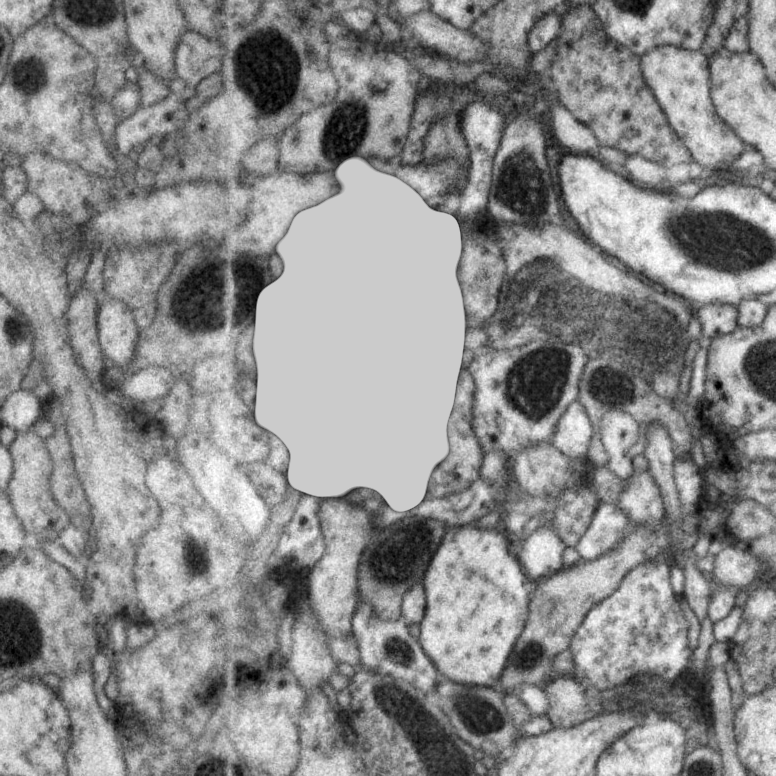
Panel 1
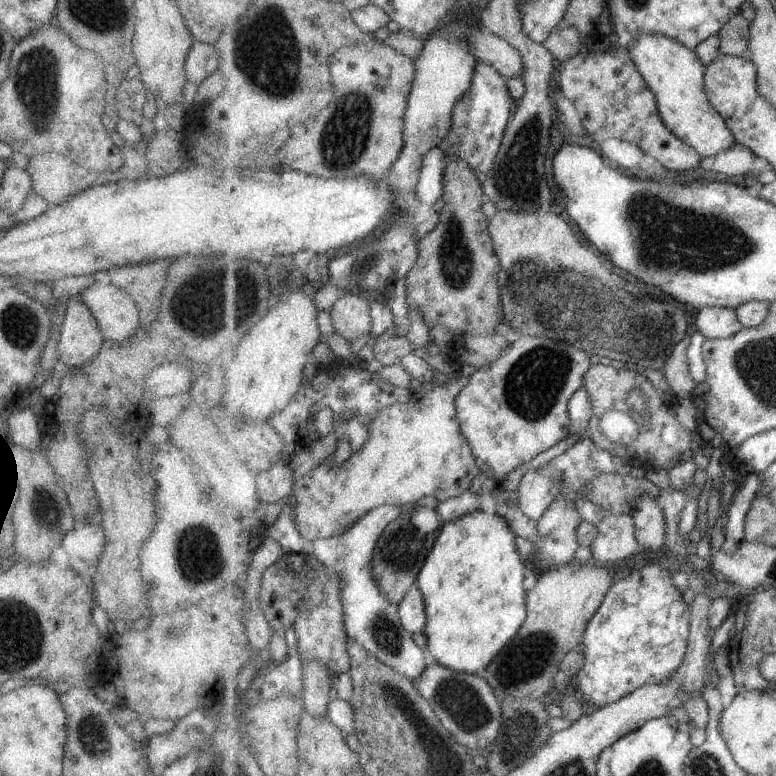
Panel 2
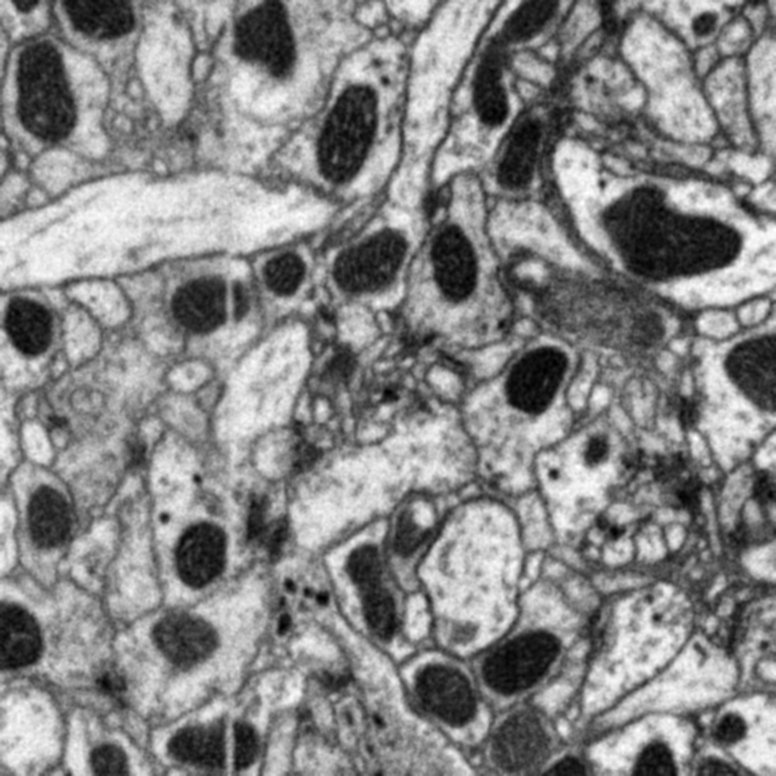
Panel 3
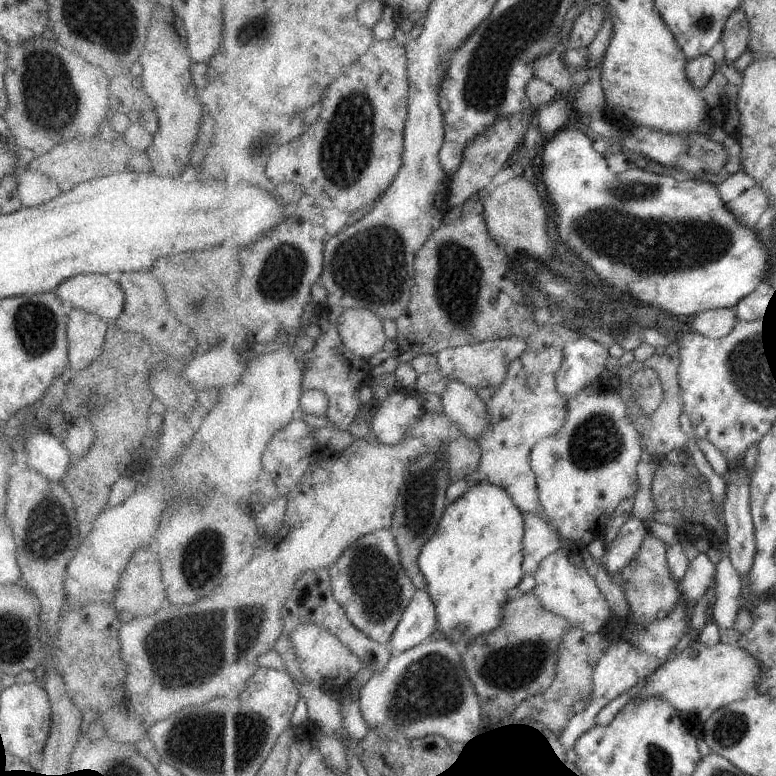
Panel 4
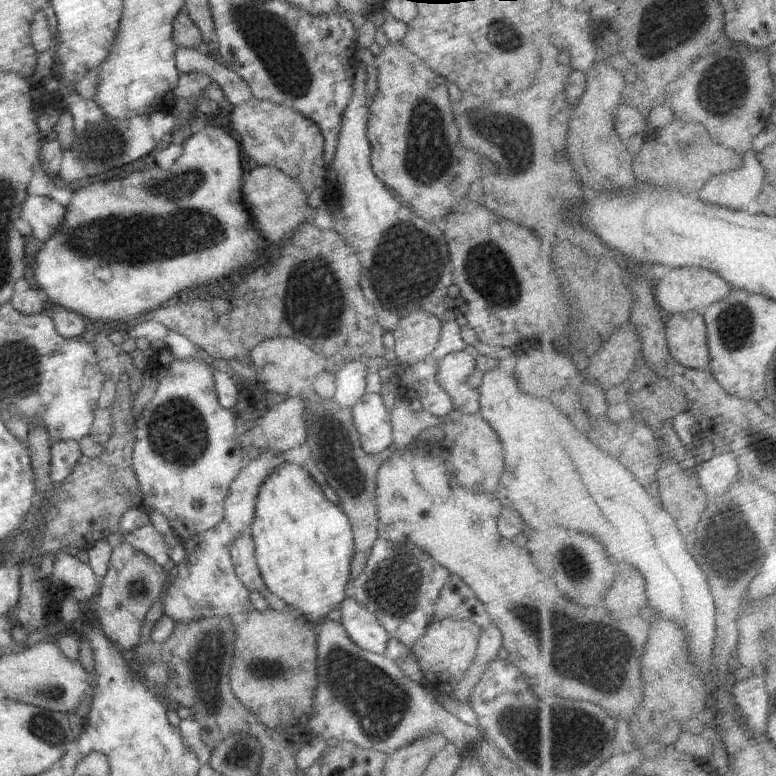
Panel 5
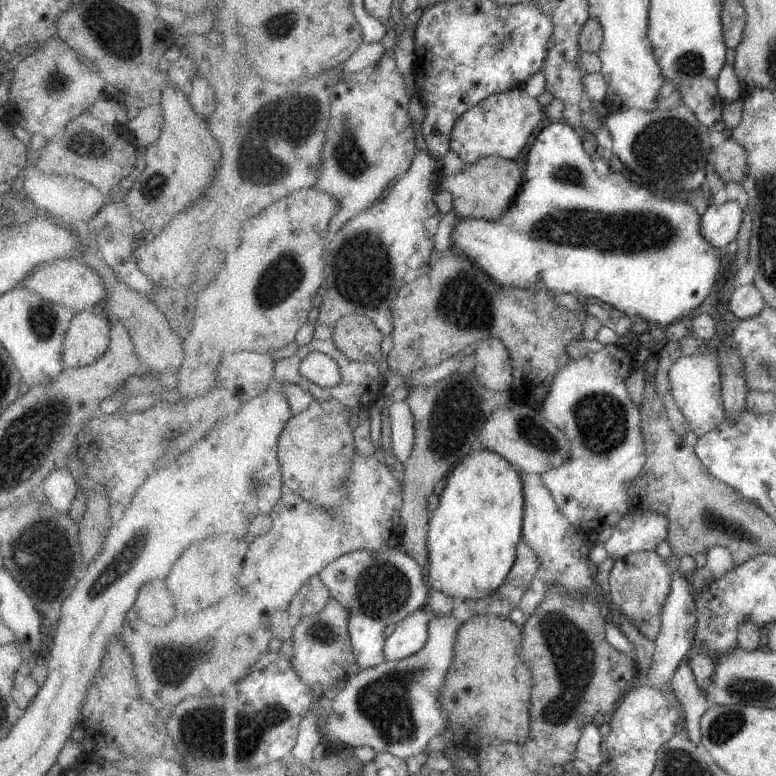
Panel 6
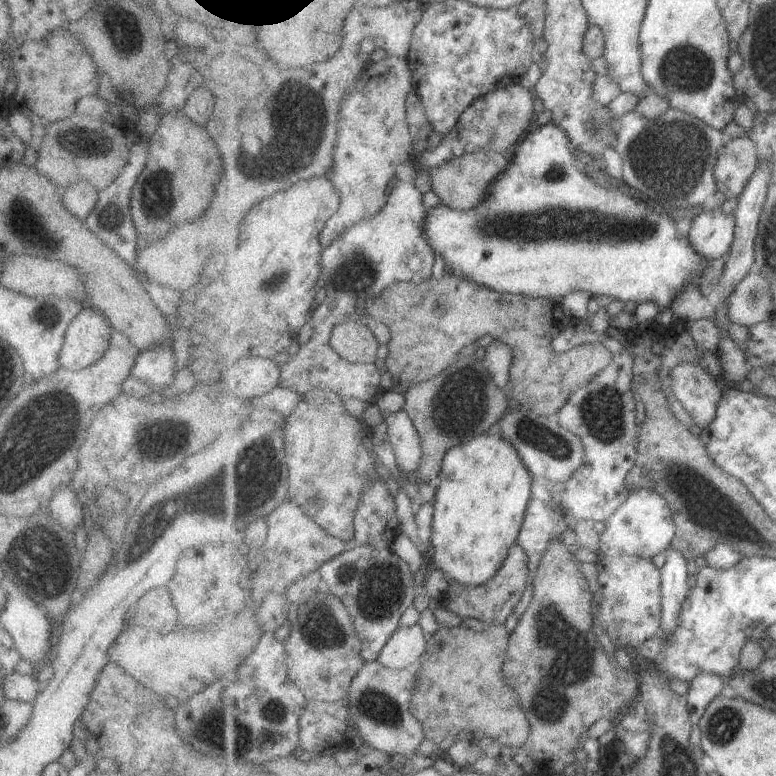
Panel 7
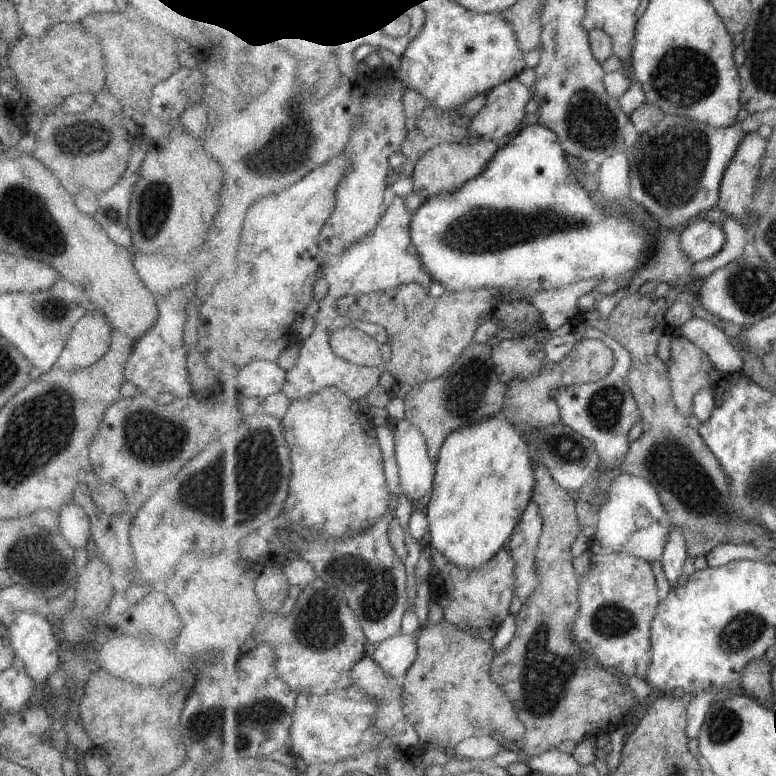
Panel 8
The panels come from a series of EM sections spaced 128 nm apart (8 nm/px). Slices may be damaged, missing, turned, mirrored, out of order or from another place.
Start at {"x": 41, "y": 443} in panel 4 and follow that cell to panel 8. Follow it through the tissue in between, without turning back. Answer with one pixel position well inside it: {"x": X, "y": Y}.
{"x": 73, "y": 523}

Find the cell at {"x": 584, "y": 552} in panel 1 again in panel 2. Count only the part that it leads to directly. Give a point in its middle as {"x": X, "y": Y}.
{"x": 617, "y": 540}

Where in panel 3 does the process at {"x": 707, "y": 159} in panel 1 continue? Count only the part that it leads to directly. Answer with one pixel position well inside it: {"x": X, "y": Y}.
{"x": 678, "y": 109}

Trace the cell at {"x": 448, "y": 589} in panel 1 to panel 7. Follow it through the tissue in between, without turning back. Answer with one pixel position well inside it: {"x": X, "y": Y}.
{"x": 483, "y": 494}

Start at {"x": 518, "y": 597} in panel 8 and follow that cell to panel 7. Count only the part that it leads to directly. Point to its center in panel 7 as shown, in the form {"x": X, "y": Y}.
{"x": 545, "y": 524}

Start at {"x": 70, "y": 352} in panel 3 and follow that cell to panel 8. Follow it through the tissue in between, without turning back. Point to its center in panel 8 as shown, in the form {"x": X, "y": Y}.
{"x": 89, "y": 339}

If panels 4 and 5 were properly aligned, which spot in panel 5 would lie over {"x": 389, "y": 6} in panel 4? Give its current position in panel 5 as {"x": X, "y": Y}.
{"x": 386, "y": 6}

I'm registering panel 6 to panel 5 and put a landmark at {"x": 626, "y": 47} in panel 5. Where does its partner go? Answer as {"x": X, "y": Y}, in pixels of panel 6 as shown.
{"x": 149, "y": 47}

